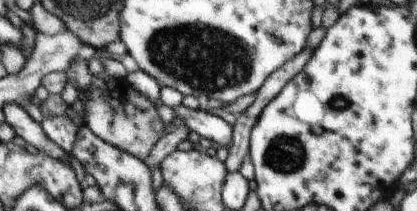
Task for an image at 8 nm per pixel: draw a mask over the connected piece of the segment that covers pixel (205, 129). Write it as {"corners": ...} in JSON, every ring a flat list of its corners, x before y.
{"corners":[[183,105,169,110,169,117,182,118,182,122,189,130,199,134,201,138,210,140,214,147,230,146,231,126,220,117,198,109,187,109]]}

